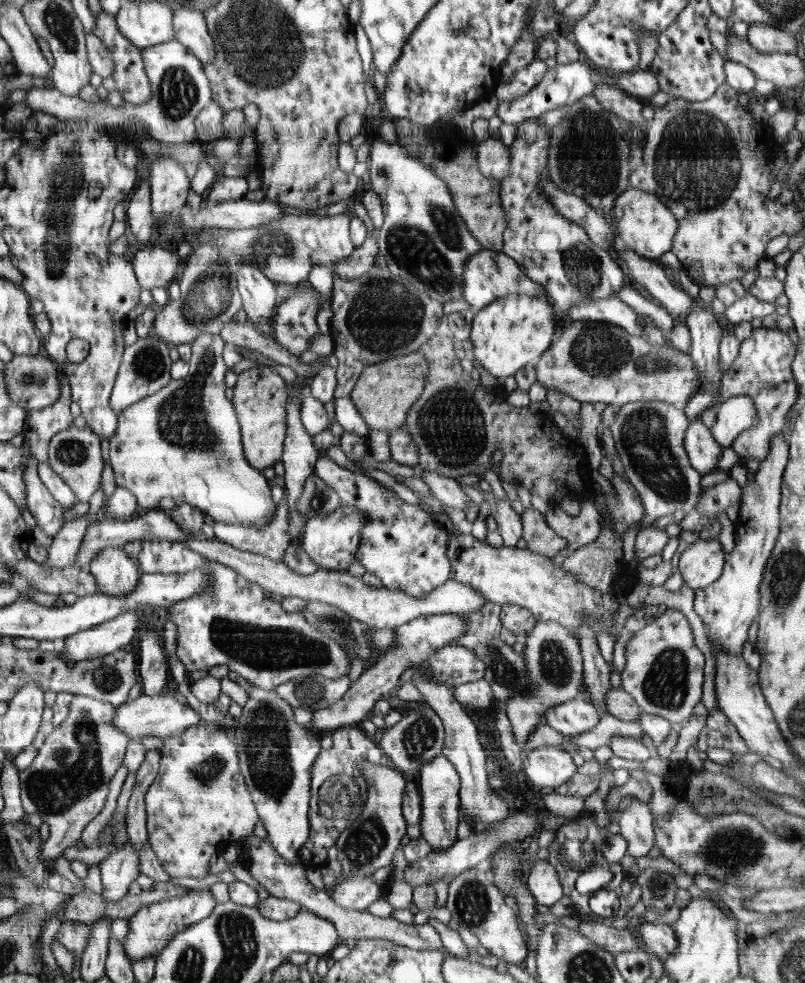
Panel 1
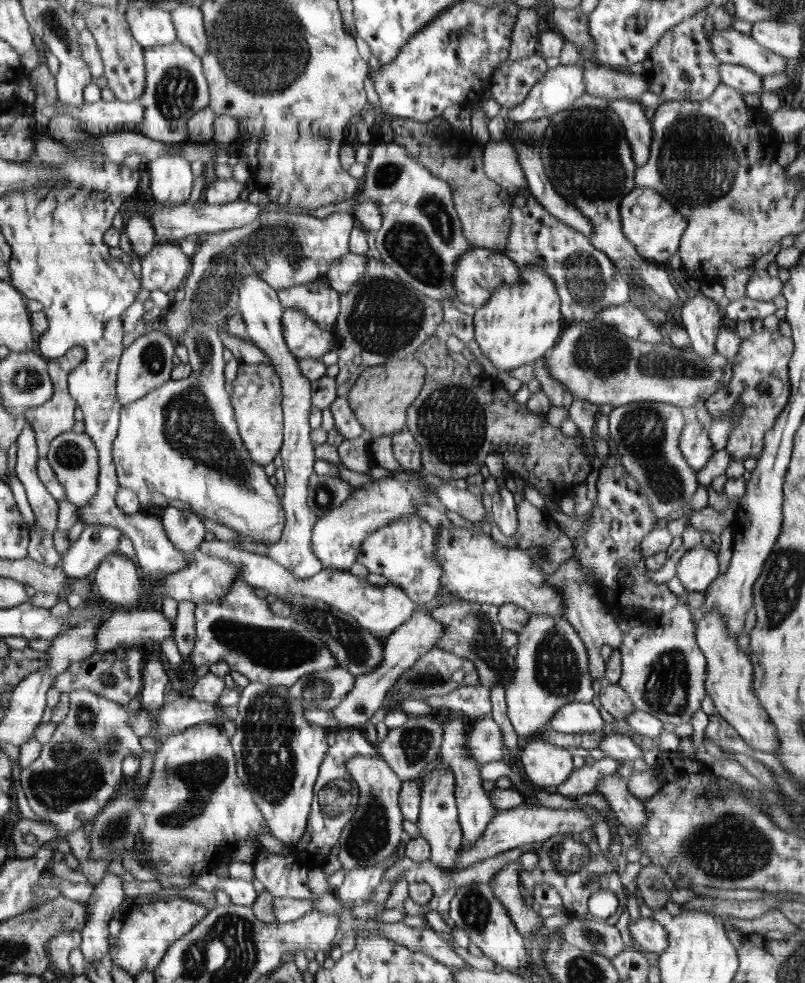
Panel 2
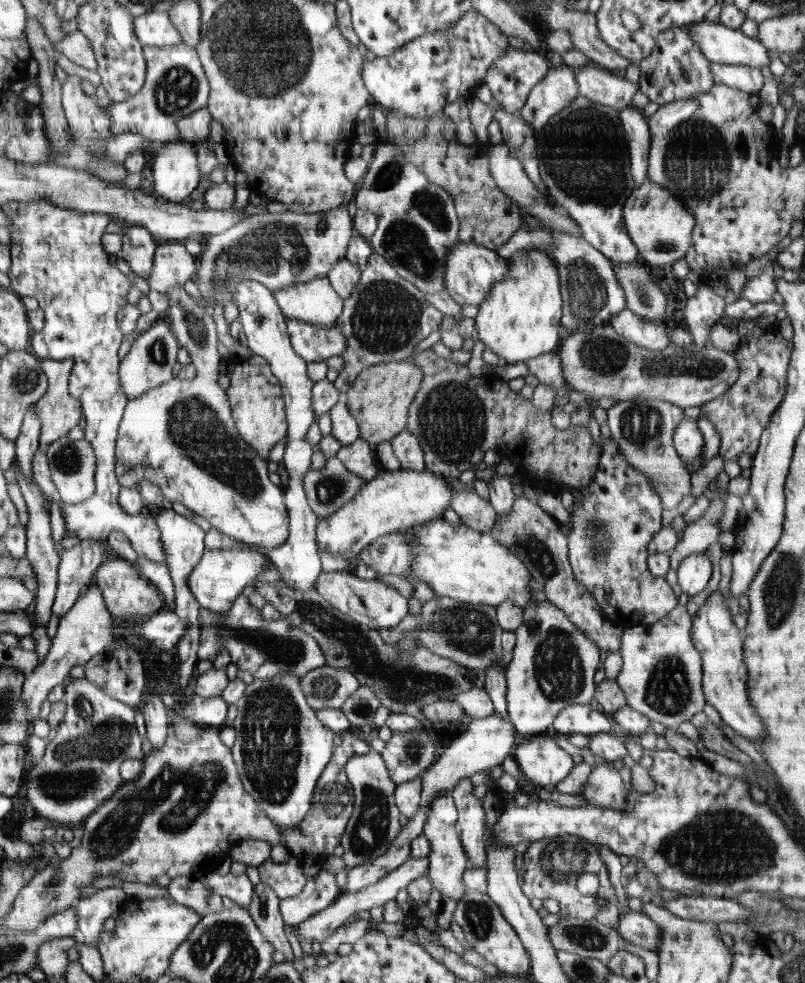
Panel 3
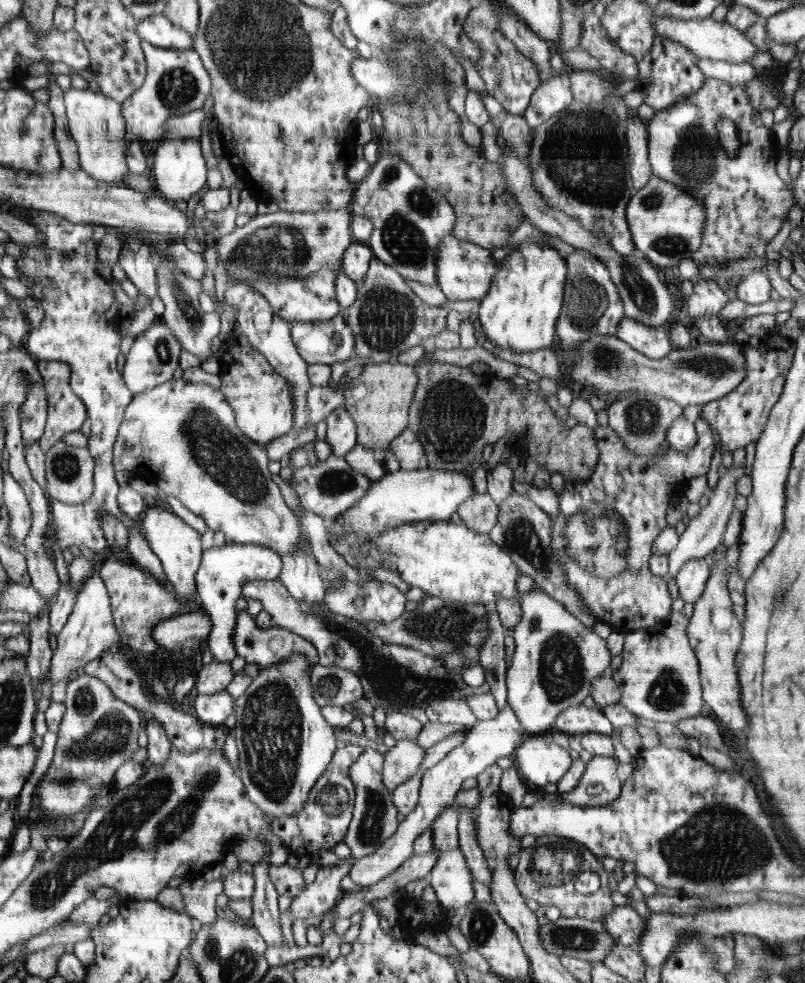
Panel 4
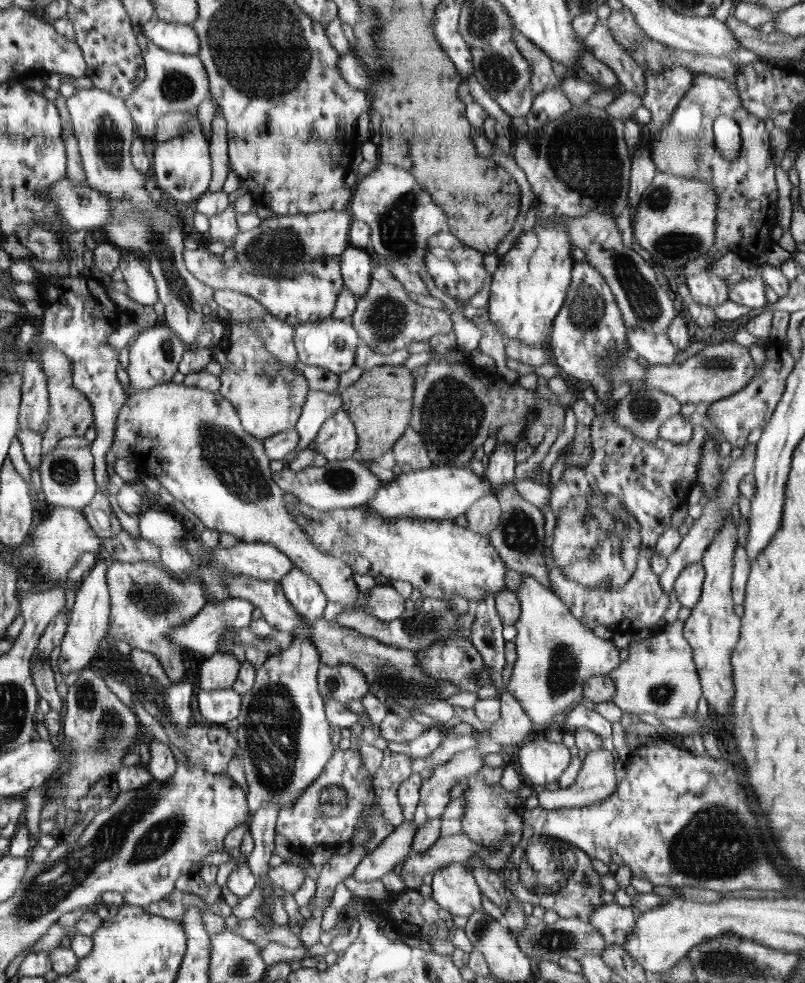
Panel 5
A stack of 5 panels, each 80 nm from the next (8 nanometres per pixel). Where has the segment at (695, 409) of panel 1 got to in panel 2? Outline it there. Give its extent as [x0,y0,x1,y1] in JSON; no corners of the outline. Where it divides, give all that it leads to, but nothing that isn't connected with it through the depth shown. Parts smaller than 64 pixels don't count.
[682,292,720,357]

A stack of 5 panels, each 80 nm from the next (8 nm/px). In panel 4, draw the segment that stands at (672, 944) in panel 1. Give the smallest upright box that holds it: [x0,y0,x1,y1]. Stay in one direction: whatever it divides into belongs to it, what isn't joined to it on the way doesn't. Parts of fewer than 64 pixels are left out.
[602,906,646,946]

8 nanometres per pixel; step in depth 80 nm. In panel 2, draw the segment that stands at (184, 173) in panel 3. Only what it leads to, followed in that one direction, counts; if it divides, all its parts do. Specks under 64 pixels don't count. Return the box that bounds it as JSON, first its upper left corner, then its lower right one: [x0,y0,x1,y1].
[147,147,194,206]

